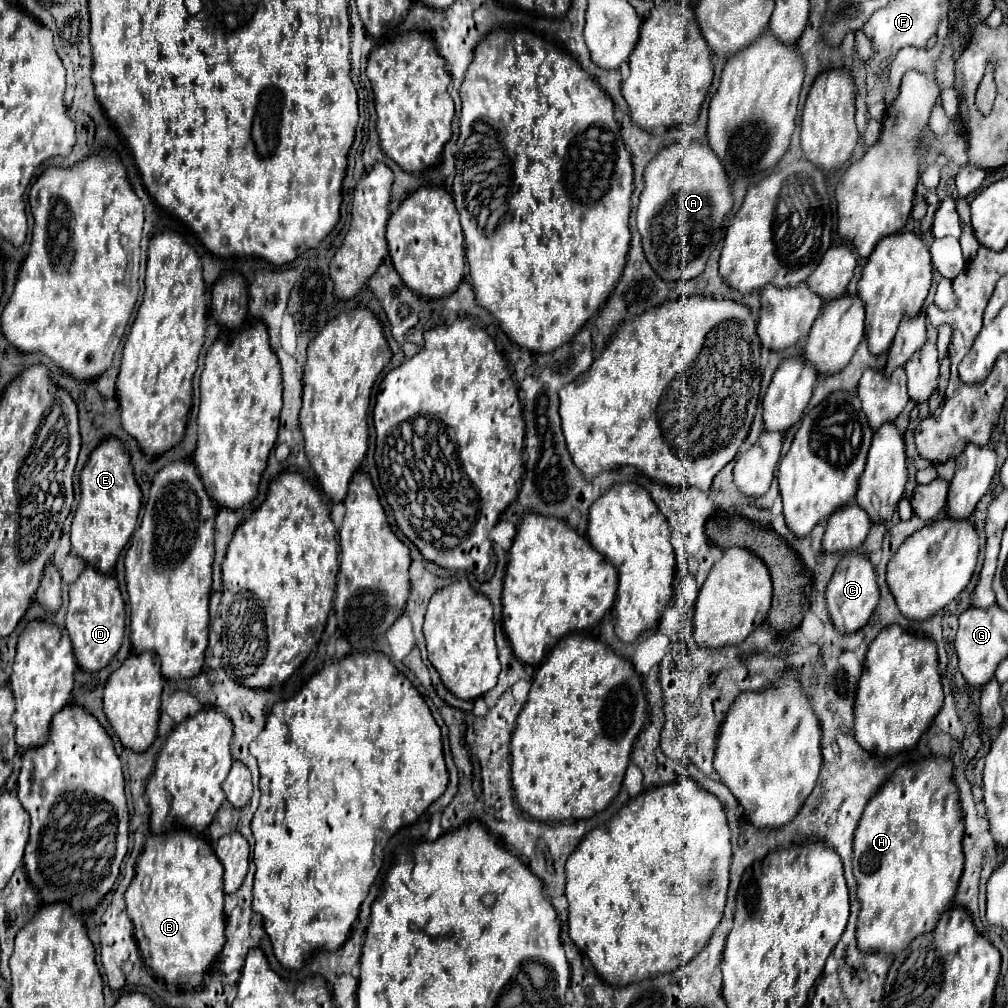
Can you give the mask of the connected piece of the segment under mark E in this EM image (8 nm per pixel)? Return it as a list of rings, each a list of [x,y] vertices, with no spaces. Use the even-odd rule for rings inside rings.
[[[108,439],[96,451],[92,451],[82,475],[80,475],[80,503],[74,513],[70,543],[72,553],[80,555],[92,569],[110,573],[116,565],[120,551],[126,547],[130,535],[136,529],[142,493],[130,467],[130,455],[124,451],[118,439]]]

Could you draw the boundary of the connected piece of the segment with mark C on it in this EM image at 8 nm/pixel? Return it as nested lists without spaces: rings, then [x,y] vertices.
[[[846,553],[840,559],[840,563],[836,565],[836,571],[826,589],[828,613],[830,613],[830,619],[836,627],[836,631],[842,635],[850,635],[850,633],[858,631],[860,627],[864,627],[868,623],[870,615],[874,613],[878,599],[880,599],[880,589],[878,589],[876,573],[874,573],[870,559],[862,553]]]

